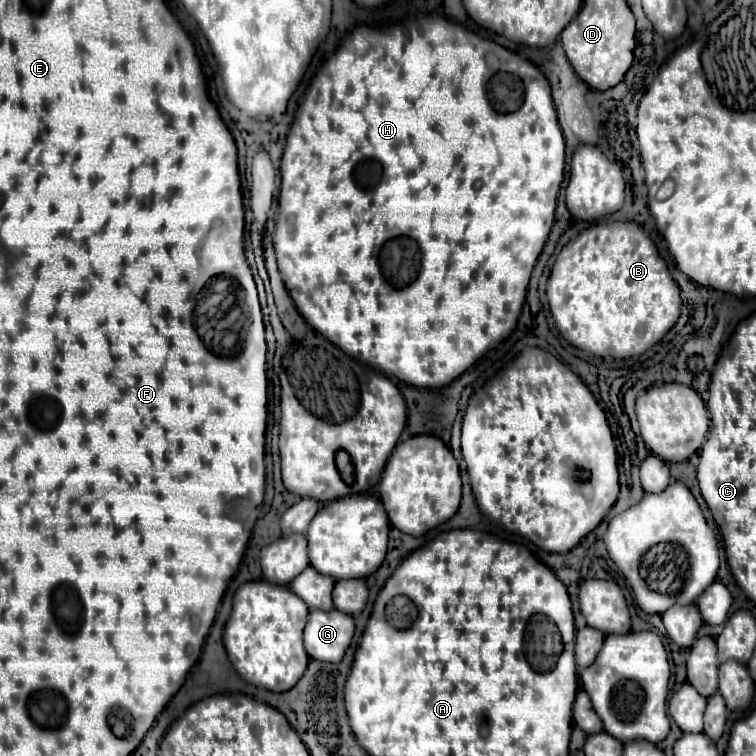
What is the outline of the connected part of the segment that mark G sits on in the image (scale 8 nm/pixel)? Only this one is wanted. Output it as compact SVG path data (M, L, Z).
M336 608L328 612L312 610L308 616L308 624L304 628L304 648L310 654L310 658L316 658L320 662L340 662L344 658L346 648L350 646L352 636L354 636L354 618L350 614L344 614Z

